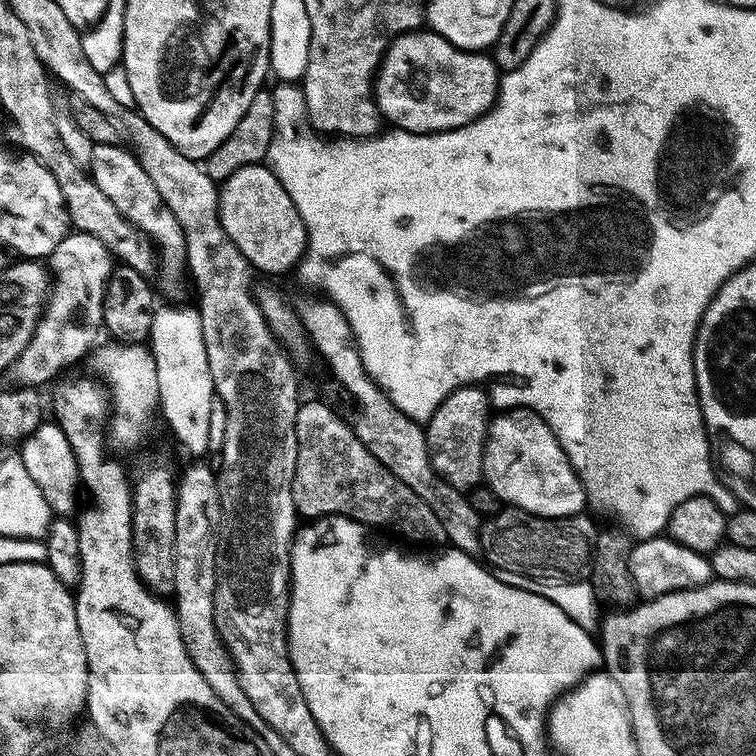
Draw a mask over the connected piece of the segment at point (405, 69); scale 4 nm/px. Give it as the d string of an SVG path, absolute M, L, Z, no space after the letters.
M431 30L402 34L392 41L377 73L376 97L381 115L397 129L405 132L453 132L455 128L474 122L492 109L500 95L501 69L495 59L483 51L466 52L455 48L449 40Z

